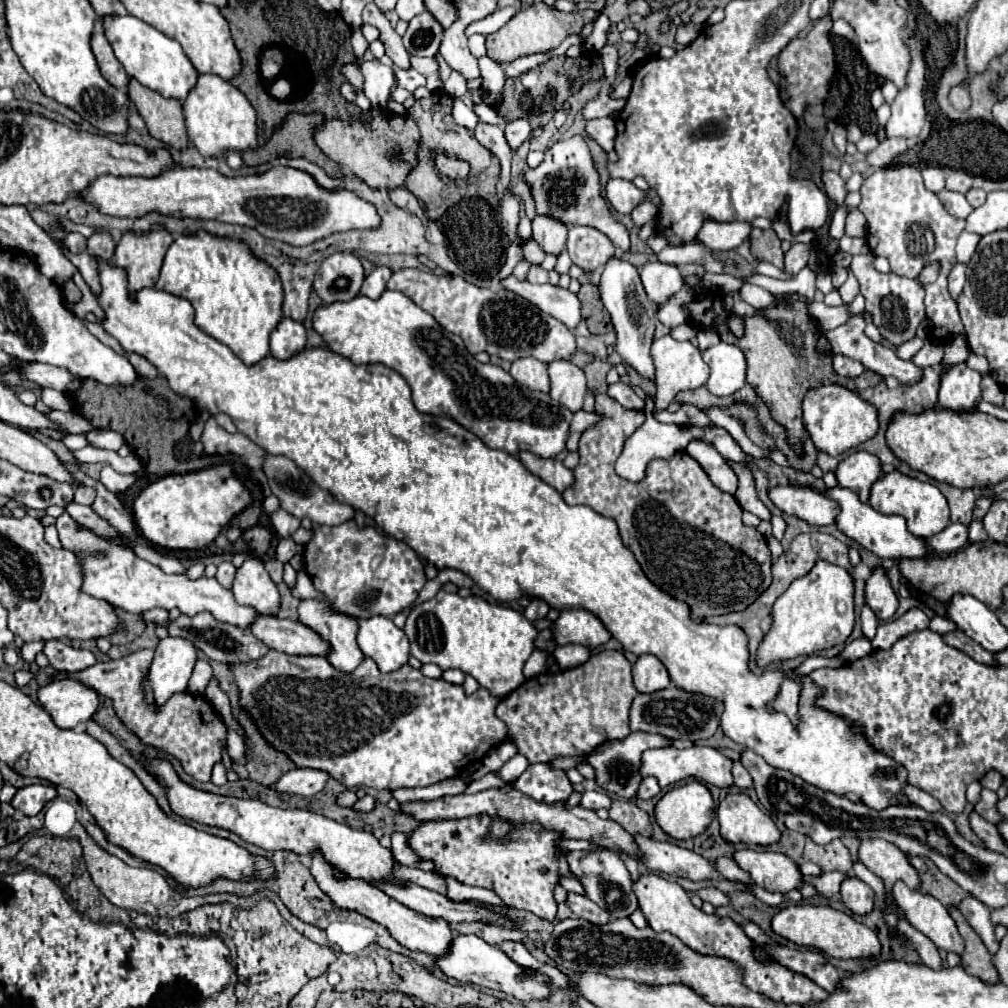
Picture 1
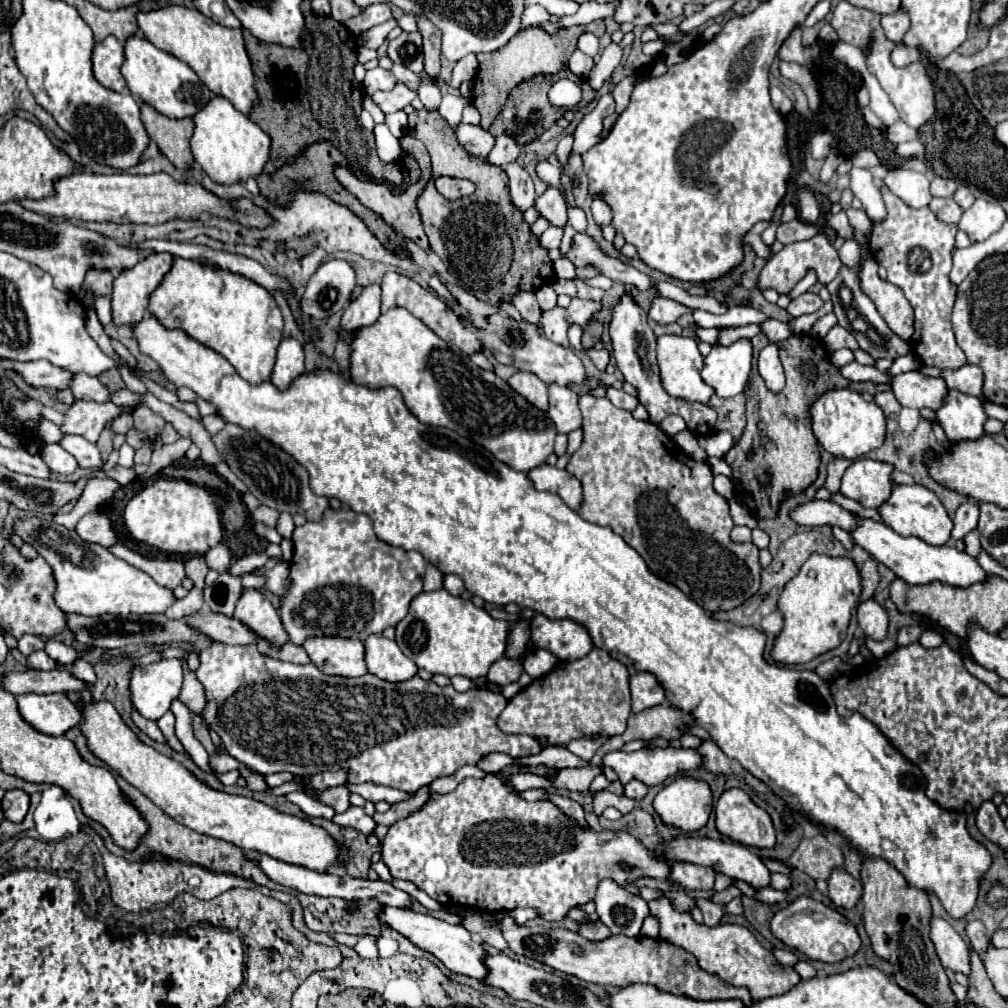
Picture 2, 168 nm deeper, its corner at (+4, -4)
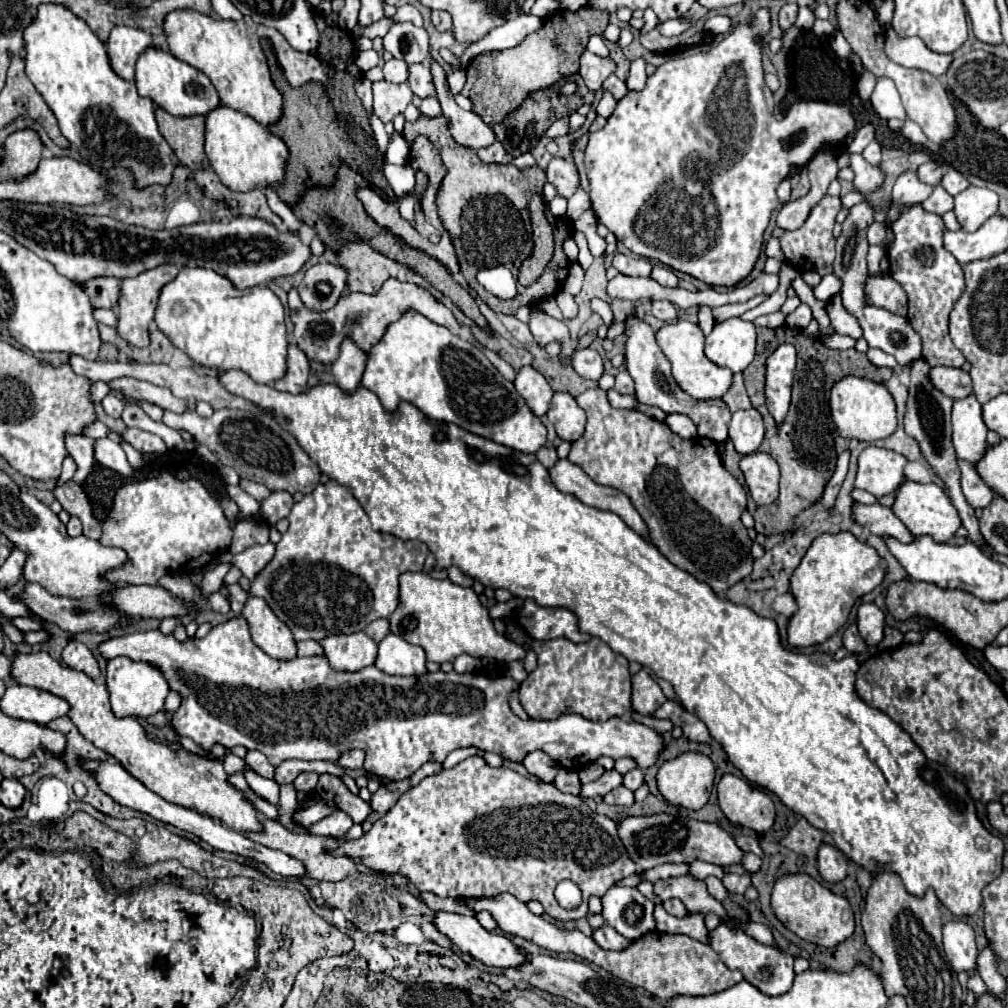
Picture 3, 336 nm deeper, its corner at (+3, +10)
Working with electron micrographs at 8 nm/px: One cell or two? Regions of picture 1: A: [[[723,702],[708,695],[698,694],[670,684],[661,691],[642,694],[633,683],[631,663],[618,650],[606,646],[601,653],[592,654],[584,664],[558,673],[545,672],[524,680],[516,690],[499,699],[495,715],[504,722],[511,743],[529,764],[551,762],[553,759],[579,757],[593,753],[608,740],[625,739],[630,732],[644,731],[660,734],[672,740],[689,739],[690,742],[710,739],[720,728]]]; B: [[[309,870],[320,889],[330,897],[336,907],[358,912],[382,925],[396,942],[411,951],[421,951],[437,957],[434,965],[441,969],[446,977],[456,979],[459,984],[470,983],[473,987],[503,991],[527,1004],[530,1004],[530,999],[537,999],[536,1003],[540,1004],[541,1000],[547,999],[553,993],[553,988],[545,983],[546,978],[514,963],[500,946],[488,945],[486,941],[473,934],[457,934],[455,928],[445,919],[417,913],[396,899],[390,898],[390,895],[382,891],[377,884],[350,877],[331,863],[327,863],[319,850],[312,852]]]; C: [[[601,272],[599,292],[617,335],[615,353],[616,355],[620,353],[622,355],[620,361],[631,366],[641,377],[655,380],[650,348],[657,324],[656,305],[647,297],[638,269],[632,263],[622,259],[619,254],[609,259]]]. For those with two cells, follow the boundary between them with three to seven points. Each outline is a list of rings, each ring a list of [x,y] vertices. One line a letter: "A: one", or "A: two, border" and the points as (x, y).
A: two, border (639, 692), (632, 699), (628, 709), (628, 724), (631, 731)
B: two, border (455, 933), (444, 953), (436, 956)
C: one

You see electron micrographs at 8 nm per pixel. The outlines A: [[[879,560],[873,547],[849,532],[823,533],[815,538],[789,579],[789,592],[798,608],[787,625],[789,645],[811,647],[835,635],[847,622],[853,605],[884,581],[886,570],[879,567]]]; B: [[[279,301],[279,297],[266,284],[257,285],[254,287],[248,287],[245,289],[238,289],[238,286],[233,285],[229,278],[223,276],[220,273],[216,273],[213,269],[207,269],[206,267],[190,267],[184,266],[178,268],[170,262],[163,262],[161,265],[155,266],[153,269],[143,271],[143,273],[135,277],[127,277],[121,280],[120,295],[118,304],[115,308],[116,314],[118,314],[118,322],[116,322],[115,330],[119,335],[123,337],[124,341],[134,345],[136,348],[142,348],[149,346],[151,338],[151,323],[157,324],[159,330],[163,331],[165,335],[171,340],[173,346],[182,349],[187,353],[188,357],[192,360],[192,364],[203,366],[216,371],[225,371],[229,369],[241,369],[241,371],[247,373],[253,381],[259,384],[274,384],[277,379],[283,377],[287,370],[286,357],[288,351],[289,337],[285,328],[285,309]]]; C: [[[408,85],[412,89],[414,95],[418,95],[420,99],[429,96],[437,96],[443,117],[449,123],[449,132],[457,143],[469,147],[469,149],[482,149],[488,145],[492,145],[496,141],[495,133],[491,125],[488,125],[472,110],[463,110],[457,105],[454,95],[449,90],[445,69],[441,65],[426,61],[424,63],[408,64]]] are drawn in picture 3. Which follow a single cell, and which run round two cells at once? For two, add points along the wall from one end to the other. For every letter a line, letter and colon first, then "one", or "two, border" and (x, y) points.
A: one
B: two, border (180, 268), (159, 290), (153, 320)
C: two, border (429, 62), (427, 66), (430, 70), (436, 95)

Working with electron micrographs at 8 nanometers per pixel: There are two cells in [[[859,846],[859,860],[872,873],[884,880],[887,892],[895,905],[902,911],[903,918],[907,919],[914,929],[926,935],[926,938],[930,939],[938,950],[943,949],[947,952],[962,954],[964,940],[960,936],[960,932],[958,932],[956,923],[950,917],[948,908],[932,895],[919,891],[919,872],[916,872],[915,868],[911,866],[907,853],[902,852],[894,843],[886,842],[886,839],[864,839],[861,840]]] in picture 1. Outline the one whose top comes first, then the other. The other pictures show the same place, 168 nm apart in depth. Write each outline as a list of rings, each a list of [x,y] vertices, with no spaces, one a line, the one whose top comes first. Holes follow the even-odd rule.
[[[869,838],[861,840],[859,846],[859,860],[884,880],[889,895],[897,881],[903,881],[906,886],[919,890],[919,872],[911,866],[907,853],[894,843],[886,842],[886,839]]]
[[[903,881],[894,883],[890,896],[902,911],[903,918],[914,929],[926,935],[938,950],[962,954],[964,940],[950,917],[948,908],[938,899],[906,886]]]

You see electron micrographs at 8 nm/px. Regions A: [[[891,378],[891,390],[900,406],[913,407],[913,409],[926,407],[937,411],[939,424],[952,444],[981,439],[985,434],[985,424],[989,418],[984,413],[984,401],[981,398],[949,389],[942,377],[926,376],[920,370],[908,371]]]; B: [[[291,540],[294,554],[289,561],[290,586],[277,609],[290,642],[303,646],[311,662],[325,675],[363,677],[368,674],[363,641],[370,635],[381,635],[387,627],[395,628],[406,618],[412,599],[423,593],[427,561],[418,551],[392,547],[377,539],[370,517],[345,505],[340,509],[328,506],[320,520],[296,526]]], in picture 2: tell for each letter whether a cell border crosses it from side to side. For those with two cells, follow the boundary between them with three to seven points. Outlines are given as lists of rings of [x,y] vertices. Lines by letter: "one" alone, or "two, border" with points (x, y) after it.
A: two, border (949, 389), (946, 392), (945, 402), (937, 410)
B: two, border (362, 642), (355, 638), (319, 635), (311, 636), (303, 645)

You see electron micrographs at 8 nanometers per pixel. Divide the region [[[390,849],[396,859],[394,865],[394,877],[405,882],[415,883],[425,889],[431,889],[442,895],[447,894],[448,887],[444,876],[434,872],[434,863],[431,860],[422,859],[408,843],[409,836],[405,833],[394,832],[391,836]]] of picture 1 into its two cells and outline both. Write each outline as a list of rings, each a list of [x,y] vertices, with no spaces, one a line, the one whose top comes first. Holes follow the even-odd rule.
[[[394,832],[391,838],[392,847],[390,847],[390,849],[394,855],[394,859],[396,859],[399,865],[422,869],[422,871],[426,872],[434,872],[433,861],[422,859],[422,857],[410,847],[410,843],[408,843],[409,836],[406,836],[405,833]]]
[[[396,862],[393,875],[400,880],[405,880],[407,883],[415,883],[415,885],[420,885],[420,887],[425,887],[425,889],[431,889],[431,891],[436,891],[442,895],[447,894],[448,891],[444,876],[438,875],[436,872],[422,871],[422,869],[399,865]]]

